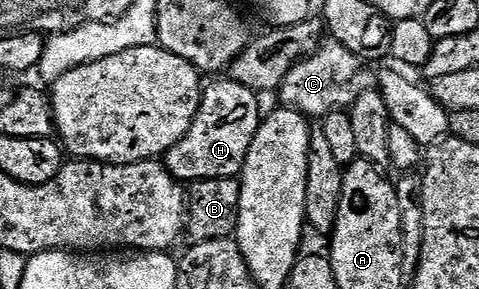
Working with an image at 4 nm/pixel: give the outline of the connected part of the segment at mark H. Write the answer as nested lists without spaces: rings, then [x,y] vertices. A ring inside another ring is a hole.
[[[223,77],[220,83],[211,83],[202,88],[199,108],[181,141],[167,150],[165,166],[174,179],[190,185],[196,179],[234,179],[242,172],[245,157],[249,153],[249,145],[253,145],[253,137],[261,122],[259,115],[260,96],[256,92],[245,89],[245,85],[237,85],[230,77]]]

